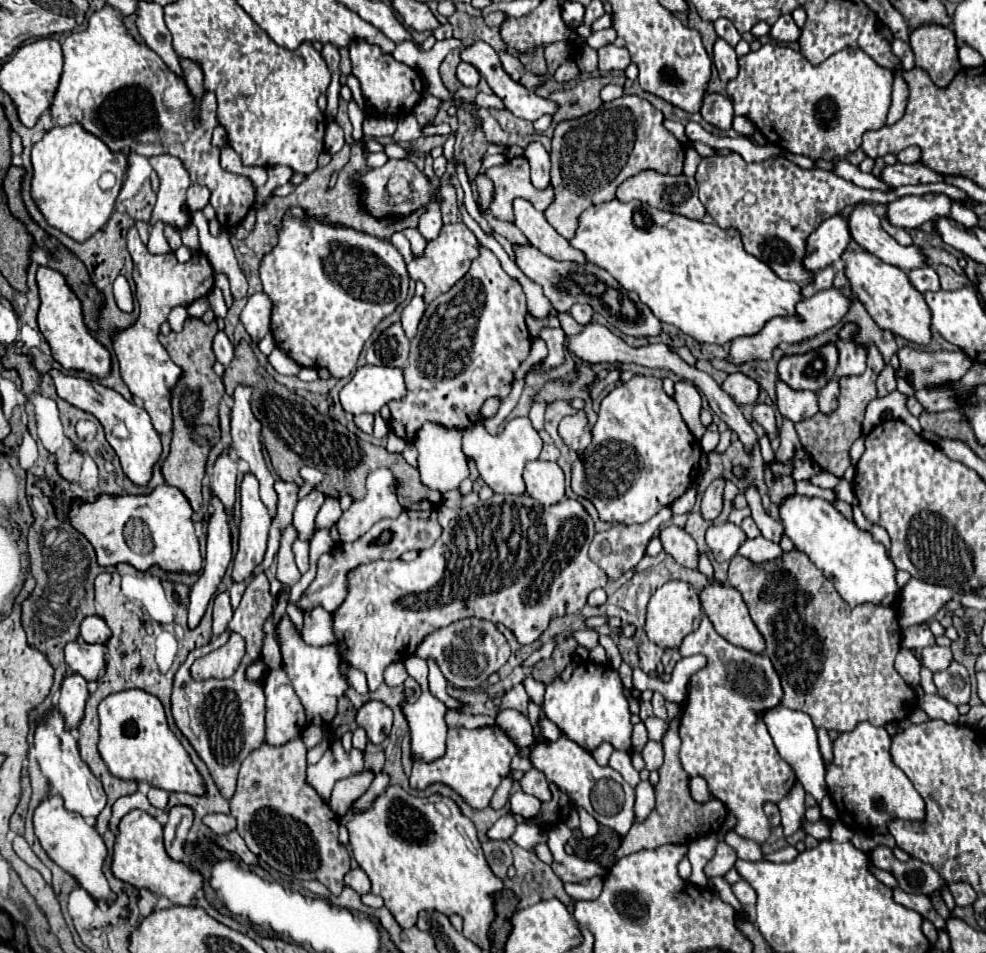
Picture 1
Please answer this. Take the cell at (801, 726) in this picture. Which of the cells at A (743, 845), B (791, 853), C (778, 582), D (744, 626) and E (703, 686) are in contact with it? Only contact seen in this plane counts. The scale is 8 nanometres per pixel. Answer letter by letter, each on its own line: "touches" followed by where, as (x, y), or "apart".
A: apart
B: apart
C: touches (800, 711)
D: apart
E: touches (774, 742)

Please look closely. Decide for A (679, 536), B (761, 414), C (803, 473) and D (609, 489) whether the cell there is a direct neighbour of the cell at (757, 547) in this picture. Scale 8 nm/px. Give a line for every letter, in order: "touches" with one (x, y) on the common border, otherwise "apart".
A: apart
B: apart
C: apart
D: apart

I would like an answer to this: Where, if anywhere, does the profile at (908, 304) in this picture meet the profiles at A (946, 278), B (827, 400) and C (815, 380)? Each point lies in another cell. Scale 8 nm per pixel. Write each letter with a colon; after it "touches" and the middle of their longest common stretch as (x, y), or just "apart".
A: apart
B: apart
C: apart

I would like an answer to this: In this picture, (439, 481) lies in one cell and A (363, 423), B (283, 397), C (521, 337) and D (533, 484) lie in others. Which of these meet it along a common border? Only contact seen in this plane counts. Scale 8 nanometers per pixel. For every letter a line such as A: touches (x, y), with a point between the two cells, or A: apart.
A: apart
B: touches (424, 483)
C: touches (436, 423)
D: apart

